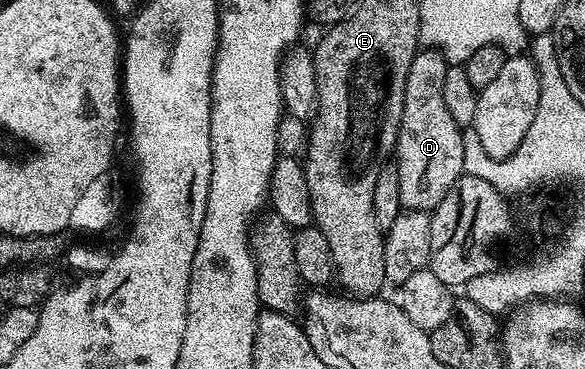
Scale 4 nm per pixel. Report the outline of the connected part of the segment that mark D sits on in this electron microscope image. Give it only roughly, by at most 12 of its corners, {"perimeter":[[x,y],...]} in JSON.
{"perimeter":[[449,62],[409,63],[394,160],[404,210],[431,213],[464,176],[445,107]]}

